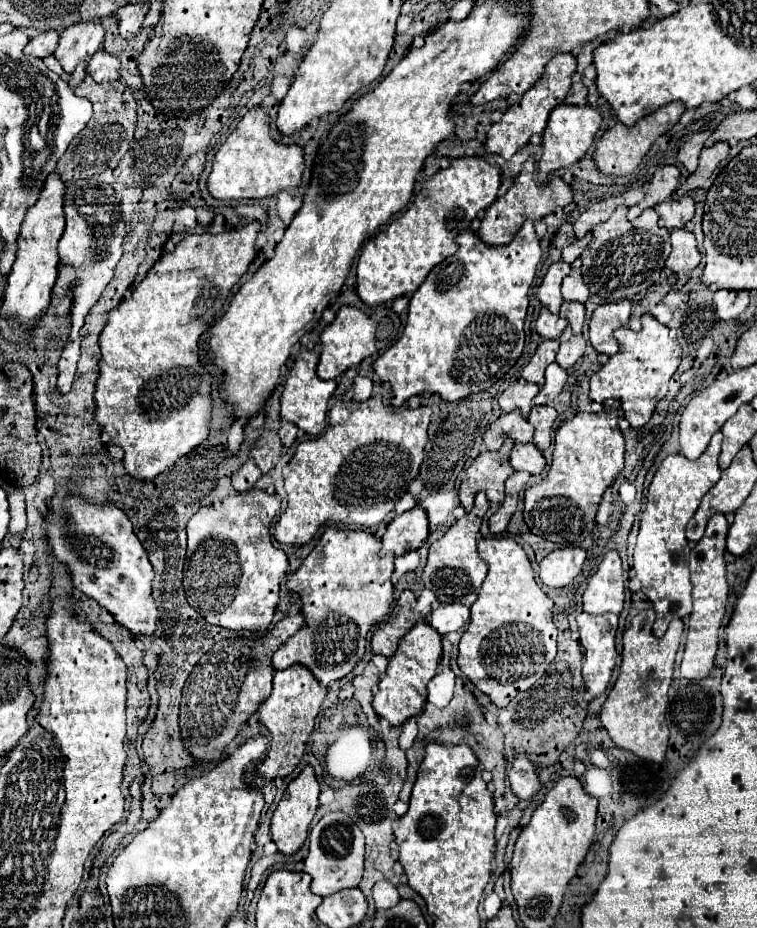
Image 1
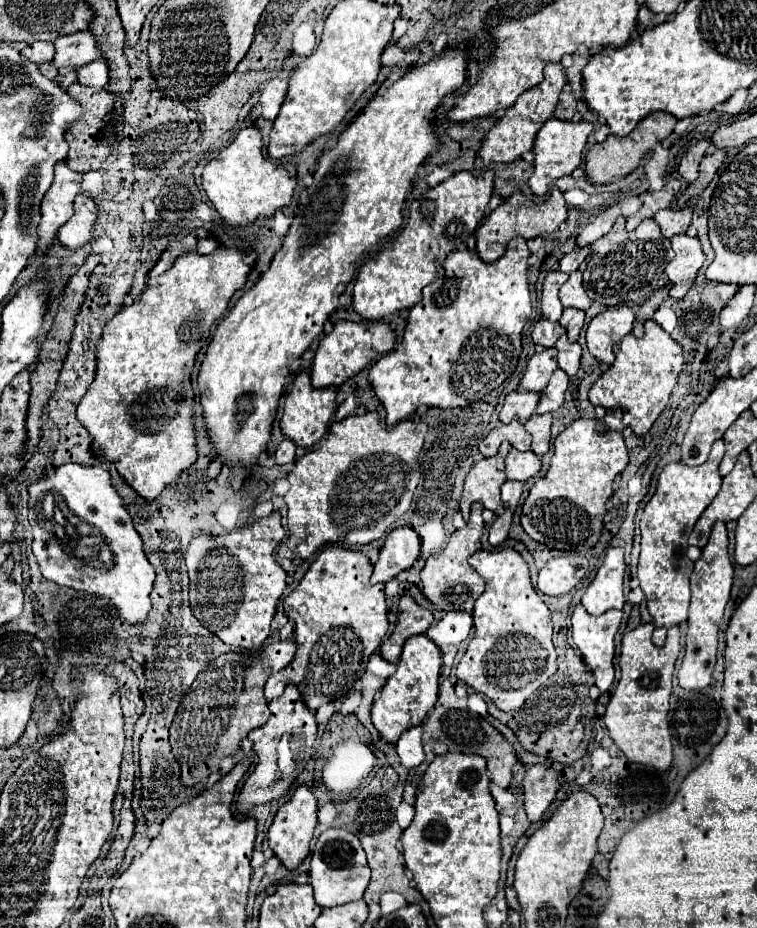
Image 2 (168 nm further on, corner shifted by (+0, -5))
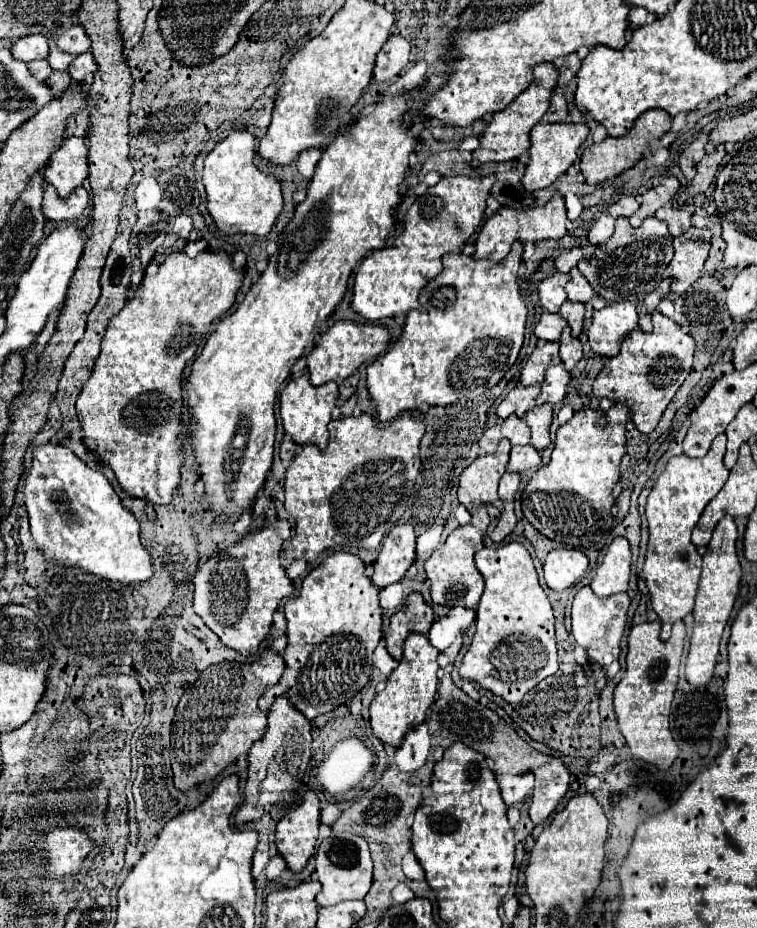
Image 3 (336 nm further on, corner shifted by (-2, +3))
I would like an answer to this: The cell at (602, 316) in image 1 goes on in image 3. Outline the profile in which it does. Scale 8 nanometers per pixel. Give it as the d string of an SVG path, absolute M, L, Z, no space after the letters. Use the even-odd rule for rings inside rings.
M632 302L608 304L594 312L588 328L588 344L596 354L612 358L620 352L620 342L634 328L638 328L638 314Z

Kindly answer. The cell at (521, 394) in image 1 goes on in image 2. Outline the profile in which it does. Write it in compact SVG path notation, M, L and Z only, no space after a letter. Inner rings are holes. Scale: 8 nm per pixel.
M514 390L506 396L504 406L500 410L500 422L508 424L512 418L516 418L518 422L526 422L538 404L538 394L536 392L526 392L526 390Z

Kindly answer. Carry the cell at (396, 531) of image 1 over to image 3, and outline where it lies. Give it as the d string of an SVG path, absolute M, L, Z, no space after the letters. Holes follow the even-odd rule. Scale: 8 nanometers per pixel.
M408 524L394 526L382 542L378 560L374 562L372 582L378 588L384 588L392 582L398 582L404 572L412 566L416 558L416 534Z

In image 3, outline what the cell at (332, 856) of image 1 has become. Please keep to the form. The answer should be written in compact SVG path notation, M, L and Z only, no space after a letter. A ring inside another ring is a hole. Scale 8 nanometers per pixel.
M348 832L332 834L330 838L324 838L316 850L316 876L322 884L320 894L316 896L316 902L320 906L332 906L344 900L362 900L372 884L372 858L368 844Z

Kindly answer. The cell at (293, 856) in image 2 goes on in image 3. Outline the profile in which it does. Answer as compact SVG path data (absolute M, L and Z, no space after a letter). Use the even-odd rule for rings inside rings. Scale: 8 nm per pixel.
M312 790L304 792L302 802L278 820L278 824L276 824L276 848L292 872L304 870L308 858L314 854L316 838L318 838L318 826L320 826L320 800Z

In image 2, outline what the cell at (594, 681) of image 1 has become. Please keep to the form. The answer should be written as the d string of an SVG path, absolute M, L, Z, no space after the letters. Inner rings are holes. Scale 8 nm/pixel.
M576 604L572 612L572 640L576 648L582 652L582 660L592 670L594 684L600 688L600 692L606 692L614 682L614 636L620 628L620 620L622 610L608 610L600 616L592 616L584 610L582 604Z

